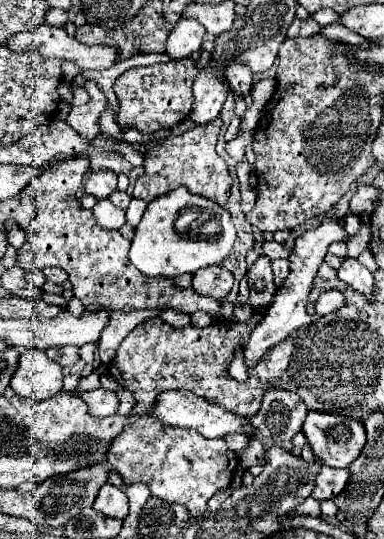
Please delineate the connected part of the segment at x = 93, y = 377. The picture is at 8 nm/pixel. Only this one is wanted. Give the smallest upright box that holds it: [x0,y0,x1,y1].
[74,370,100,394]

